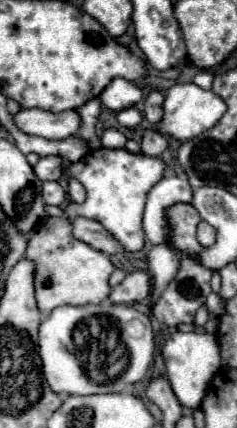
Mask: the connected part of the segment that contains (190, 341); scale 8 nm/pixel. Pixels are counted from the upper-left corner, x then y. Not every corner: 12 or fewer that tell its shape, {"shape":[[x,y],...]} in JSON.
{"shape":[[175,332],[163,344],[167,380],[199,410],[221,368],[213,334]]}

